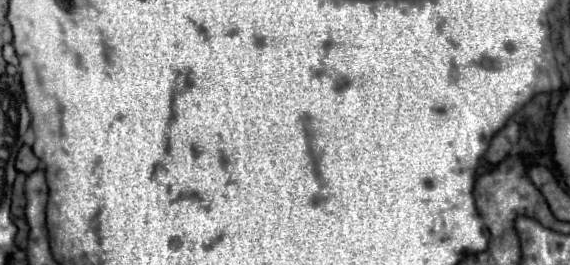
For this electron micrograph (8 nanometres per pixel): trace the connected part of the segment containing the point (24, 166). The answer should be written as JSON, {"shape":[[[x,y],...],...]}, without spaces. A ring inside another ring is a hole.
{"shape":[[[24,145],[20,151],[18,151],[18,157],[16,157],[16,169],[20,173],[26,173],[30,175],[32,171],[36,171],[40,167],[40,161],[36,159],[36,155],[32,153],[32,149],[28,145]]]}

